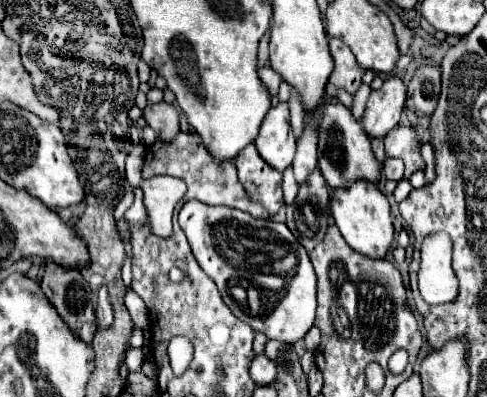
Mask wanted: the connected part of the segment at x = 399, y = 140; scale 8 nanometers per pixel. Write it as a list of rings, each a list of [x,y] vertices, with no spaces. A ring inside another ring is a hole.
[[[394,127],[386,137],[386,155],[388,157],[400,157],[406,165],[404,179],[410,179],[412,173],[424,169],[424,159],[420,155],[420,139],[412,127]]]

